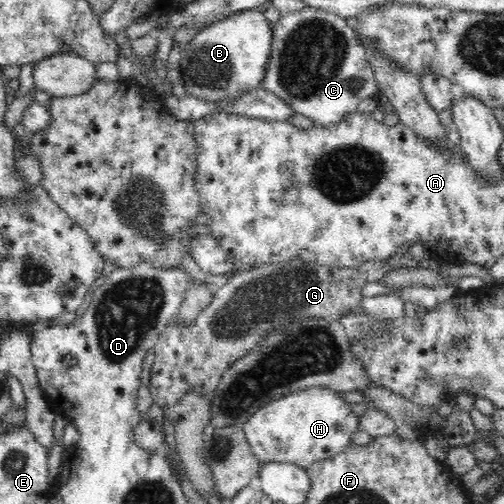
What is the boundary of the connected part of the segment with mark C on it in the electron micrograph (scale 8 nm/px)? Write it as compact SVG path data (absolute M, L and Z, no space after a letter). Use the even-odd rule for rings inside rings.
M307 6L298 12L281 16L272 25L272 46L268 64L264 70L264 80L258 84L276 95L292 108L294 114L301 114L320 127L331 127L356 112L360 100L375 98L379 94L374 71L366 61L364 45L359 42L358 32L346 25L346 19L319 8Z

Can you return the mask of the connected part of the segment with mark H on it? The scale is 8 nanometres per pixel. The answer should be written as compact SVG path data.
M322 387L283 396L259 408L241 427L260 463L290 463L307 469L310 464L338 455L350 447L350 434L358 432L358 416L342 402L340 392Z

